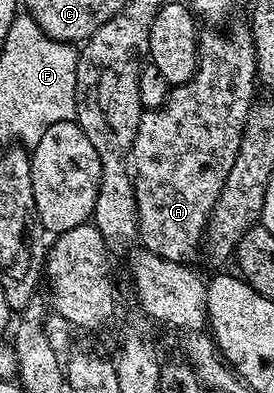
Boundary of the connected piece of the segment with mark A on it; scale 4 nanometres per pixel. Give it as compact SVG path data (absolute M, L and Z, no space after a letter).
M246 25L235 26L228 34L222 34L219 28L207 28L199 36L199 63L195 69L195 75L185 86L174 87L168 93L166 100L157 107L147 108L142 111L140 123L137 124L136 138L133 140L130 161L133 163L133 179L136 196L136 212L138 214L138 245L144 251L157 255L165 261L190 263L190 258L200 253L203 233L207 226L207 220L214 204L221 196L221 190L225 185L229 170L237 157L238 145L241 144L242 130L245 128L246 117L249 116L250 108L256 101L257 79L255 77L255 49L251 39L251 31Z

